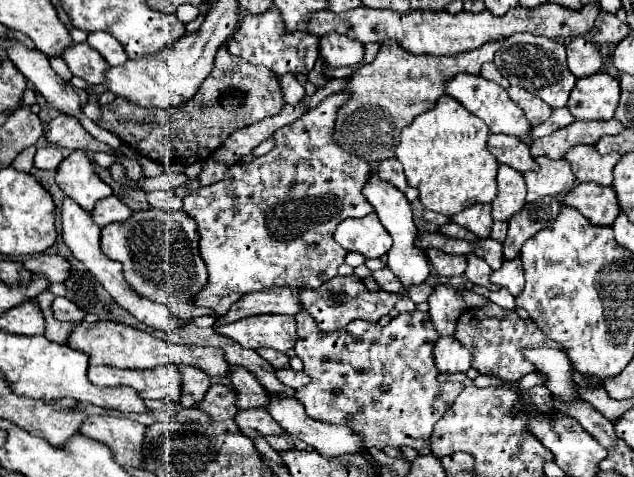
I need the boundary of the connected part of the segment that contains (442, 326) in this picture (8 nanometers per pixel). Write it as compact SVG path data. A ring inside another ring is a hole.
M445 286L435 288L435 292L429 298L429 306L431 306L429 308L431 322L441 336L445 336L445 334L451 336L459 314L467 309L459 291L445 288Z

